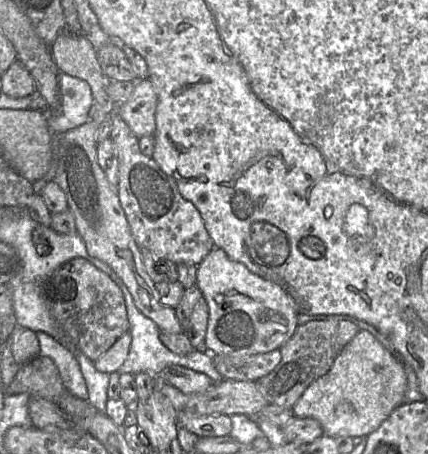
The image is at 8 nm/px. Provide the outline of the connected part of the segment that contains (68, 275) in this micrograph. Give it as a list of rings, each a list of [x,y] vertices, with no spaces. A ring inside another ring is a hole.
[[[82,257],[60,265],[44,283],[44,298],[59,328],[56,339],[70,351],[79,351],[92,362],[129,331],[129,321],[120,287],[103,271]]]

